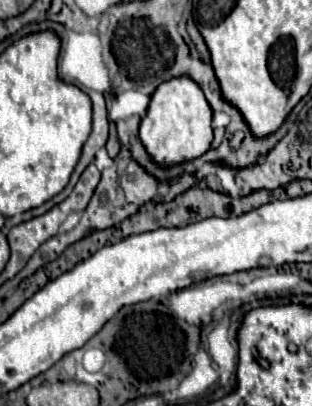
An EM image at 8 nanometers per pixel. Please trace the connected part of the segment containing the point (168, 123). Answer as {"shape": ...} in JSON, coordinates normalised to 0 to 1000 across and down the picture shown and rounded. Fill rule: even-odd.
{"shape":[[[545,195],[519,204],[481,239],[468,288],[449,303],[449,347],[506,411],[558,411],[635,392],[673,367],[679,333],[679,268],[654,229],[615,195]]]}

